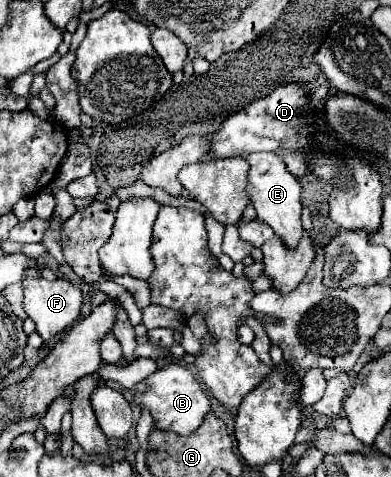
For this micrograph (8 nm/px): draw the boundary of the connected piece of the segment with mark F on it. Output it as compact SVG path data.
M27 277L23 279L23 287L25 287L25 313L35 321L37 333L45 341L63 333L67 327L71 327L79 319L83 295L81 295L81 289L77 285L71 285L67 279L57 277L49 281L43 277Z

